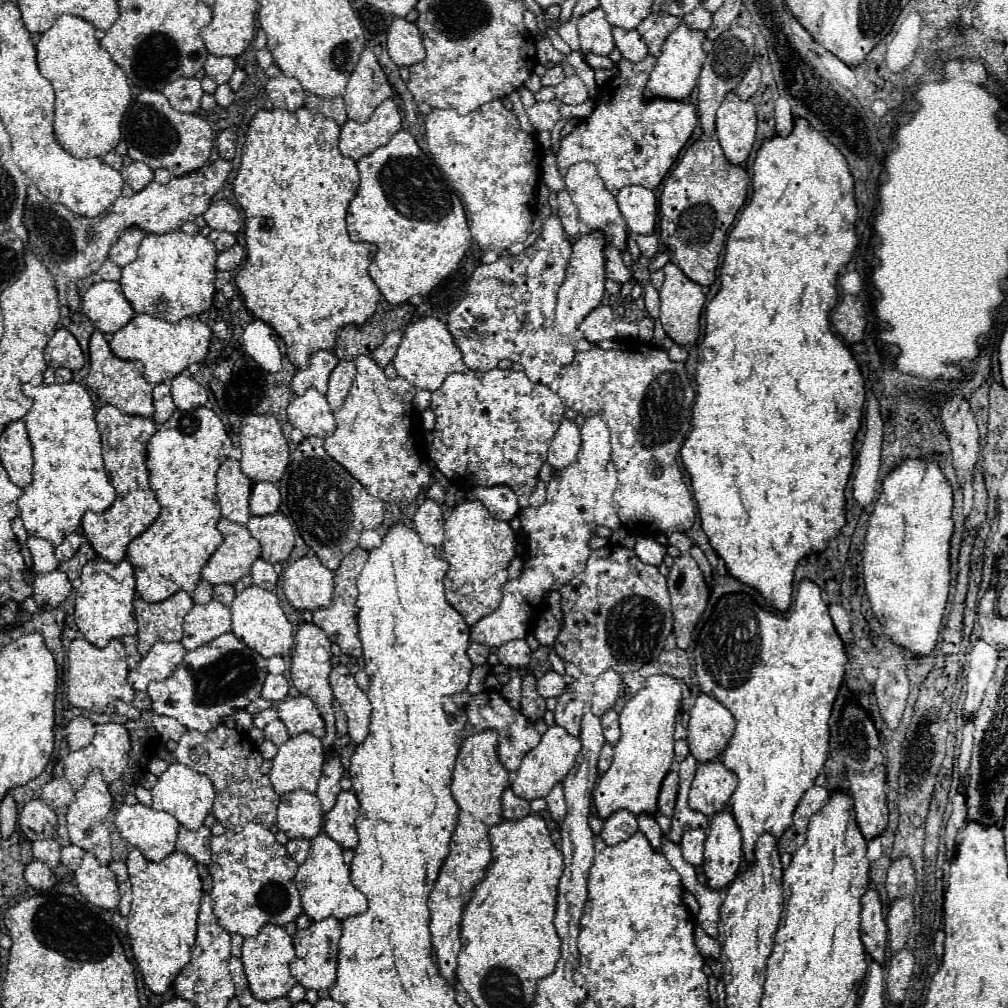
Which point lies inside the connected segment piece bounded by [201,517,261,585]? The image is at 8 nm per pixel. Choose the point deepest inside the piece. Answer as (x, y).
(233, 558)

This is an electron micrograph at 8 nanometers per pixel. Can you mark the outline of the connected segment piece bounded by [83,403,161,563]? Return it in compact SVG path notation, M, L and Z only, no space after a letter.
M109 403L97 409L95 419L97 419L103 443L105 443L103 447L105 469L109 473L111 485L117 489L117 499L109 509L101 513L87 511L83 515L83 529L87 533L89 543L95 547L95 551L103 559L117 563L125 557L125 549L133 541L133 537L143 533L161 511L155 499L155 493L151 489L149 477L147 477L147 469L145 469L145 449L151 435L157 431L159 425L151 417L137 417L137 415L121 413L121 409Z

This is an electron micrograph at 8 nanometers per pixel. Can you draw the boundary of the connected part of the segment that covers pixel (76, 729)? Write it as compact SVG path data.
M81 715L71 719L67 725L67 741L69 741L71 751L77 751L77 749L89 745L89 741L93 739L93 733L95 733L95 725L89 719L85 719Z

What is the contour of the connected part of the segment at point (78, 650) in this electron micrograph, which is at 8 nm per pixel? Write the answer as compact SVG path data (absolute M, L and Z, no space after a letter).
M77 637L71 642L67 657L69 658L65 671L67 671L69 703L95 713L113 713L127 683L127 661L123 653L123 643L119 639L111 639L109 645L101 649L91 645L87 639Z

